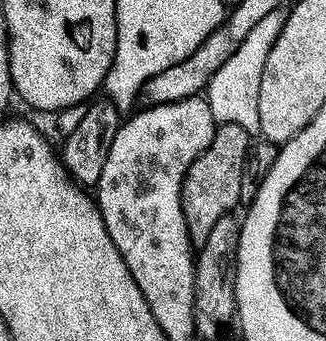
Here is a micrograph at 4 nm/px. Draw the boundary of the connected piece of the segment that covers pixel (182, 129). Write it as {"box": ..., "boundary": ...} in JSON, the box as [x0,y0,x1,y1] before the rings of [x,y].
{"box":[95,95,219,249],"boundary":[[[192,95],[183,101],[175,101],[174,103],[159,103],[145,110],[149,111],[141,111],[138,115],[131,116],[130,119],[128,116],[122,122],[120,129],[115,133],[115,141],[111,141],[111,149],[103,161],[103,173],[95,184],[97,207],[101,210],[101,216],[107,225],[107,233],[111,237],[111,241],[115,241],[115,249],[120,247],[194,247],[193,242],[189,239],[187,221],[183,217],[181,186],[185,180],[187,169],[213,144],[213,135],[217,132],[219,124],[213,118],[208,98],[201,95]]]}

